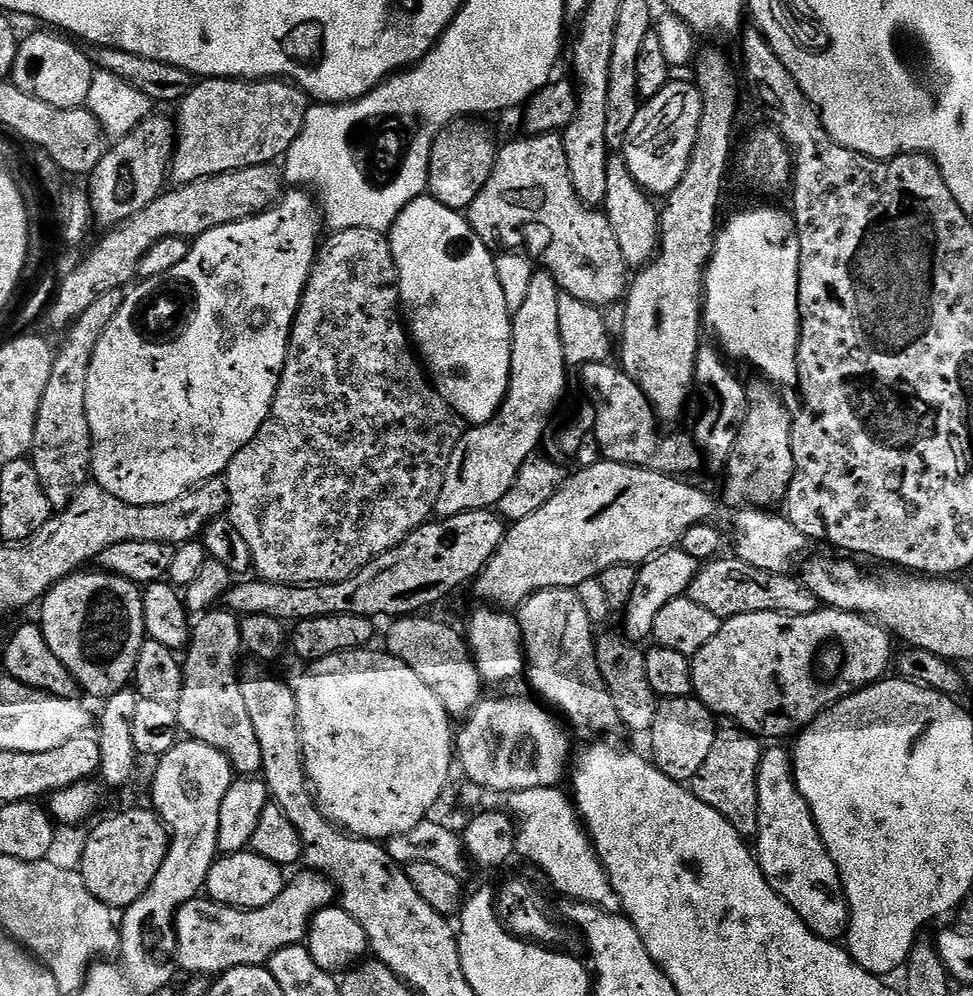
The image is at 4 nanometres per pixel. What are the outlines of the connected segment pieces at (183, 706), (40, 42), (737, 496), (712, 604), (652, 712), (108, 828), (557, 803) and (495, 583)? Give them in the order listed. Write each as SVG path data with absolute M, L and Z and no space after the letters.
M216 606L197 620L191 625L188 646L182 652L182 694L178 694L174 705L176 727L187 739L218 749L237 777L255 777L262 773L262 746L258 746L258 734L254 734L254 722L246 714L240 689L240 616Z
M44 31L48 32L36 32L33 36L23 37L19 41L10 75L11 83L16 84L18 90L30 94L30 98L38 98L38 102L46 102L46 106L54 106L62 110L85 107L88 103L94 71L91 55L87 51L83 52L80 49L83 47L79 43L55 31Z
M756 378L751 383L752 400L743 410L742 423L744 422L744 425L741 428L739 426L736 432L734 458L729 459L726 465L728 481L724 484L724 496L736 510L745 506L768 510L779 505L787 496L794 474L793 413L790 408L788 412L783 398L776 396L777 389L769 381Z
M713 558L707 561L697 571L686 593L694 602L698 602L698 606L710 610L710 614L721 618L759 612L781 612L791 616L801 616L821 607L820 599L797 577L795 580L788 572L758 570L758 566L750 566L738 558L724 559Z
M619 631L596 636L596 661L598 670L608 687L610 698L614 698L614 710L618 710L620 723L632 732L651 733L656 717L658 697L646 678L644 652L633 641Z
M148 806L128 808L125 812L94 825L92 833L84 840L84 849L80 852L80 864L78 863L80 876L86 882L86 890L90 890L90 894L94 894L94 898L98 898L98 902L102 902L107 908L129 908L131 904L138 902L138 898L142 898L142 894L146 894L150 882L154 882L158 870L162 870L162 862L168 853L169 839L170 833L163 820Z
M552 787L499 793L499 807L518 822L514 832L515 851L520 856L524 855L534 867L541 868L548 875L549 882L561 892L561 897L586 902L607 912L620 912L618 894L614 894L610 886L600 855L592 845L580 813L575 803L560 791L559 787Z
M603 458L597 459L597 464L592 464L589 468L584 468L581 472L576 472L565 479L564 485L556 491L554 496L550 498L550 502L546 502L546 506L542 506L542 510L538 510L538 514L530 514L530 518L522 518L522 522L511 525L505 531L504 540L498 546L498 550L490 558L490 562L484 567L483 572L476 577L474 587L476 592L481 596L481 601L487 602L489 605L495 606L500 610L516 610L524 601L529 600L536 592L541 592L547 588L571 588L575 590L580 583L586 582L588 579L597 579L602 570L606 570L610 566L618 566L619 564L641 565L645 560L650 560L658 553L664 551L665 548L677 547L682 538L682 534L686 534L686 530L690 530L690 526L695 524L703 524L711 521L712 515L716 512L716 504L703 492L700 488L691 488L688 484L683 484L683 479L673 478L671 475L662 472L651 472L648 468L635 468L629 464L619 464L613 460Z

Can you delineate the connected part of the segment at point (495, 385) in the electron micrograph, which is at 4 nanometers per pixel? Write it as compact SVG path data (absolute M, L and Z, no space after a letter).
M429 194L414 198L398 214L398 218L392 224L388 245L392 248L392 257L396 263L396 278L400 286L400 303L402 305L402 316L406 321L406 327L411 343L430 377L436 393L448 403L449 408L461 421L469 420L469 425L487 424L496 411L500 408L500 403L506 398L508 393L508 383L510 382L510 358L512 357L512 313L506 306L506 298L502 295L502 282L498 282L498 270L496 269L496 256L489 245L482 243L474 234L474 230L469 226L467 219L459 211L441 204Z

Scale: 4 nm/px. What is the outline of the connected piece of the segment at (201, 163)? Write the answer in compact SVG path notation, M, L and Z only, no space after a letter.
M204 78L193 83L192 89L179 101L180 113L174 116L176 125L176 151L172 154L170 180L173 185L198 182L198 178L210 178L230 170L249 168L255 164L272 164L290 150L294 138L298 138L305 125L306 114L311 107L308 94L295 84L279 78L267 80L217 80Z

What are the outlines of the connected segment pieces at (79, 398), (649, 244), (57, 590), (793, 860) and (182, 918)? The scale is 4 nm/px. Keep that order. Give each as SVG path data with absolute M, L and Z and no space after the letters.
M121 290L102 294L102 298L98 298L98 302L89 306L67 329L63 337L65 340L61 342L60 348L58 344L52 357L50 382L46 382L46 390L36 415L30 459L46 498L56 510L68 505L76 491L90 480L92 431L86 418L86 377L90 375L90 358L94 358L94 346L98 346L102 330L110 326L110 318L118 314L124 297L125 293Z
M612 154L606 166L606 198L602 211L608 217L610 230L618 238L618 247L622 249L622 258L629 269L639 270L656 255L660 242L660 214L657 205L652 205L653 197L641 188L623 155Z
M81 570L72 573L67 576L64 580L60 580L54 587L50 588L47 594L44 595L42 603L39 605L40 617L38 617L38 623L42 634L46 638L48 643L48 649L52 651L58 658L58 662L62 662L62 666L66 666L66 670L76 679L77 685L81 689L84 688L92 696L100 696L99 698L107 698L120 691L121 688L125 687L132 679L132 671L136 665L136 659L138 658L138 650L143 646L146 633L144 631L144 597L141 589L130 583L126 578L121 576L113 576L112 573L103 570L95 570L96 572L88 572L92 570Z
M784 748L763 749L760 765L756 767L756 793L758 794L758 830L754 837L754 855L760 863L766 882L806 922L815 936L824 940L839 941L848 931L848 899L840 881L840 871L834 866L830 854L816 829L810 806L796 785L794 760Z
M303 870L284 885L282 894L267 906L257 908L231 908L215 904L207 898L186 902L176 912L175 963L188 974L215 978L221 972L229 972L238 966L267 965L268 959L286 946L304 944L308 925L322 910L333 907L338 893L328 877L320 872Z

